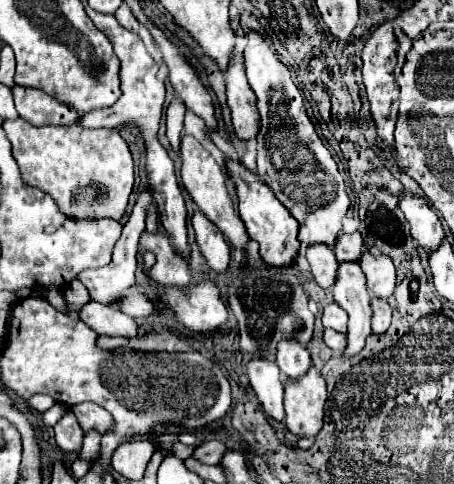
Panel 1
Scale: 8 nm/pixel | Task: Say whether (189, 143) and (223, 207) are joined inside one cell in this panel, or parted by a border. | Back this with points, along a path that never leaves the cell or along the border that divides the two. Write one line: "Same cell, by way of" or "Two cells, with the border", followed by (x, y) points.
Same cell, by way of (188, 159), (222, 207)

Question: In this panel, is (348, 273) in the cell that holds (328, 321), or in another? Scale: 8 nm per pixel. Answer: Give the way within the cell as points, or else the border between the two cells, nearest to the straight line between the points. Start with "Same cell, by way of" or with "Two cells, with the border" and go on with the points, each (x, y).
Two cells, with the border (335, 302), (338, 303), (347, 312), (347, 334)

